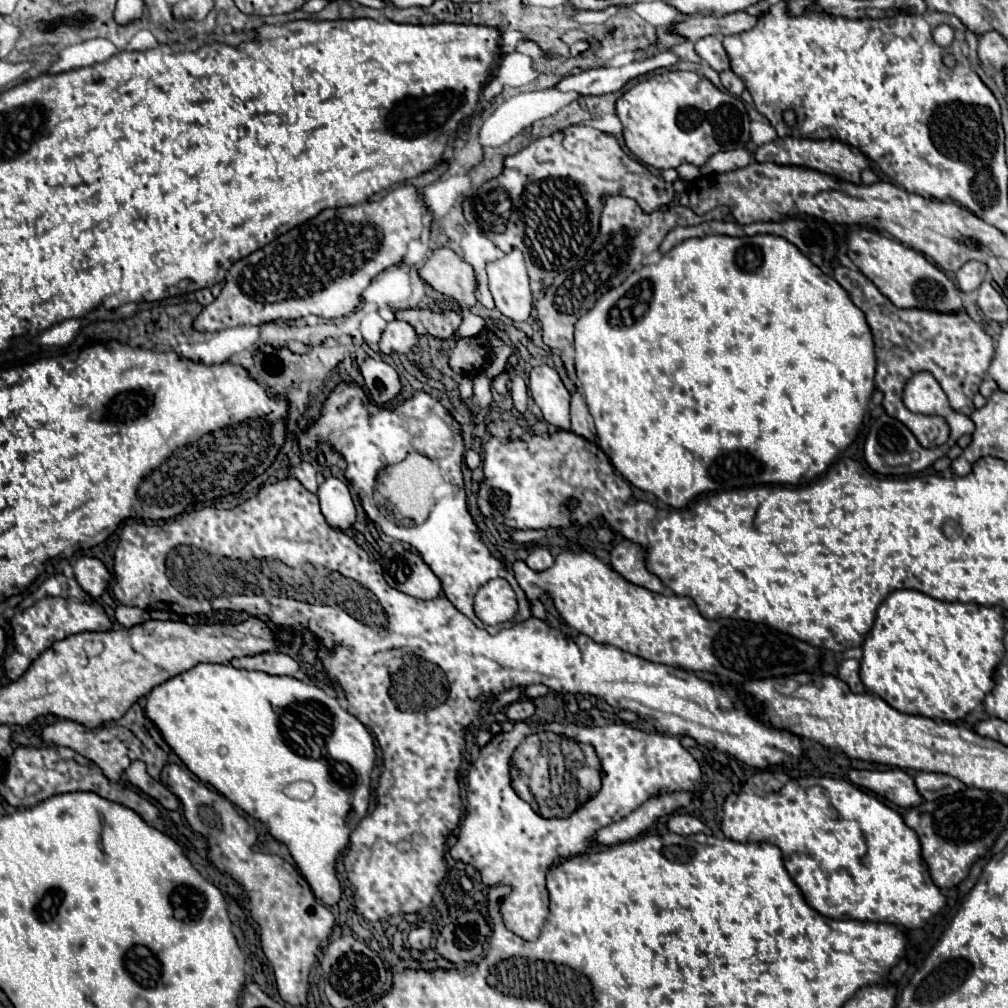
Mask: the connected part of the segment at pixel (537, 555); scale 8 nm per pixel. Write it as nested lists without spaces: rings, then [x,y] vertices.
[[[537,548],[533,550],[527,560],[525,560],[533,570],[547,570],[551,564],[553,564],[553,556],[547,548]]]

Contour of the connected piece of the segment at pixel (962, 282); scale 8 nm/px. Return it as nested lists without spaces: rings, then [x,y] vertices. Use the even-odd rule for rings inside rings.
[[[967,262],[955,274],[957,286],[963,292],[975,292],[981,286],[981,282],[985,280],[985,276],[987,276],[987,266],[981,262]]]

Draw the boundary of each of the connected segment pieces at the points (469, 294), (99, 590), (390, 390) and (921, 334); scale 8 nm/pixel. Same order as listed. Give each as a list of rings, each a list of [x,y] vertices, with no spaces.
[[[435,248],[419,268],[419,276],[433,290],[455,298],[461,308],[471,308],[477,302],[475,272],[451,248]]]
[[[93,556],[77,558],[77,562],[73,564],[73,570],[75,570],[75,580],[91,598],[99,598],[111,580],[107,566]]]
[[[365,358],[363,364],[359,366],[363,378],[365,378],[365,388],[369,392],[369,398],[383,406],[393,402],[393,398],[401,392],[399,384],[399,374],[383,360],[375,358]]]
[[[837,266],[833,276],[851,296],[853,304],[865,314],[867,324],[873,332],[877,350],[877,374],[875,386],[883,392],[885,414],[901,420],[925,448],[935,448],[947,442],[949,428],[941,416],[909,414],[903,404],[903,386],[917,372],[929,372],[941,384],[955,412],[971,416],[975,410],[973,396],[979,390],[981,378],[985,378],[987,368],[993,358],[993,338],[987,332],[987,324],[975,322],[967,312],[929,312],[921,308],[897,308],[893,306],[877,286],[867,280],[855,266]]]

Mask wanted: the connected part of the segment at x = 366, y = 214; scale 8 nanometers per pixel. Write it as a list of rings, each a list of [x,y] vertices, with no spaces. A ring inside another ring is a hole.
[[[411,184],[393,188],[379,202],[323,210],[313,220],[237,260],[229,268],[229,280],[221,294],[201,310],[193,320],[193,328],[199,332],[217,332],[235,326],[297,320],[309,314],[323,318],[351,314],[371,280],[385,268],[401,262],[409,240],[421,236],[425,212],[427,208]]]

